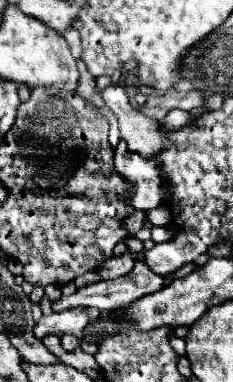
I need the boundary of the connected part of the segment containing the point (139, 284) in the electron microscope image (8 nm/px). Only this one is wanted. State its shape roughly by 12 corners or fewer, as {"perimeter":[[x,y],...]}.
{"perimeter":[[144,261],[128,275],[98,281],[54,301],[72,307],[122,309],[152,291]]}

